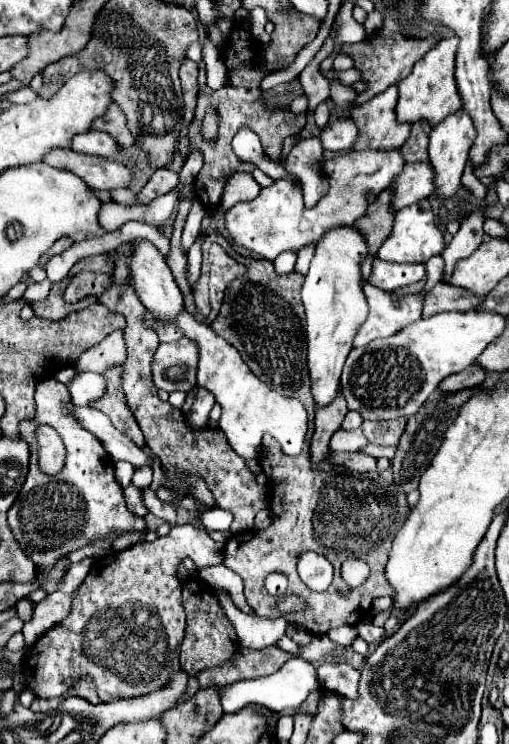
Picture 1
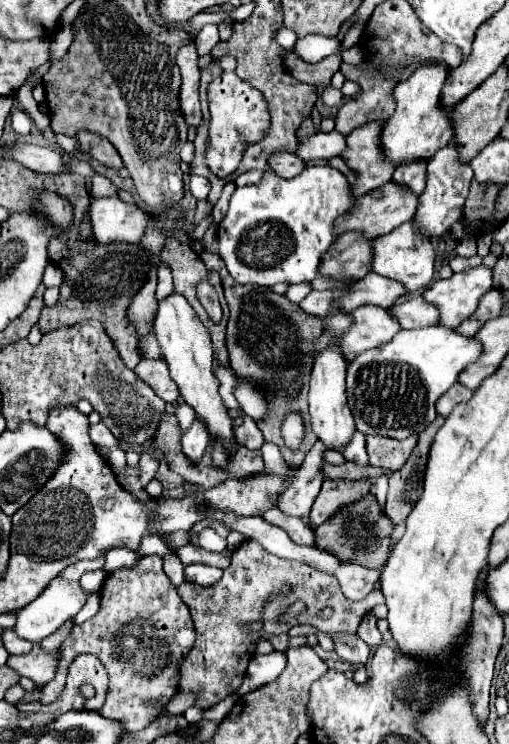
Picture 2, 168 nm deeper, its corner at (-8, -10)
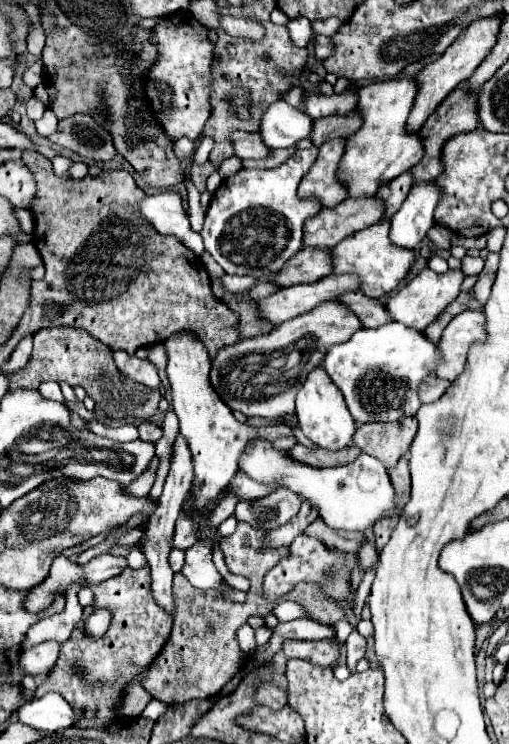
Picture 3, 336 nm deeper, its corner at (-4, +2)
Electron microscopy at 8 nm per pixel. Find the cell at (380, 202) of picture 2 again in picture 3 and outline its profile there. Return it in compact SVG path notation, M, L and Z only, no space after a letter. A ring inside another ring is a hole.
M378 196L346 198L334 208L324 208L318 216L306 222L306 244L318 248L332 248L350 234L368 228L382 220L386 204Z

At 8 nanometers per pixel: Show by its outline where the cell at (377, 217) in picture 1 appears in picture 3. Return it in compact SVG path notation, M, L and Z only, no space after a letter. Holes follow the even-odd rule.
M302 248L286 268L280 270L276 282L280 286L294 286L302 282L316 282L332 274L332 252L328 248Z

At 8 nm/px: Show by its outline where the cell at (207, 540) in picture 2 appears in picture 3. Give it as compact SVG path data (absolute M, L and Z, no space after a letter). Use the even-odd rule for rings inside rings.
M196 542L186 550L186 564L182 568L182 574L196 588L221 589L222 576L212 562L212 548L208 542Z

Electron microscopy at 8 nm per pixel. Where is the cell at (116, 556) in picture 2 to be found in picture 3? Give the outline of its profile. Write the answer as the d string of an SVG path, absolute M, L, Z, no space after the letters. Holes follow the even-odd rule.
M132 546L132 550L128 552L126 560L128 560L130 568L142 568L146 564L146 558L142 556L142 550L138 550L138 546Z

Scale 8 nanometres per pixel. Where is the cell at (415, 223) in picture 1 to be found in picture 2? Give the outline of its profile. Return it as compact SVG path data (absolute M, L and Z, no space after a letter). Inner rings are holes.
M410 222L398 226L396 230L392 230L386 236L374 238L372 240L372 252L374 252L372 272L400 282L406 288L406 292L416 292L416 290L428 286L432 276L434 276L434 248L432 248L432 242L426 240L424 236L420 236L412 228Z

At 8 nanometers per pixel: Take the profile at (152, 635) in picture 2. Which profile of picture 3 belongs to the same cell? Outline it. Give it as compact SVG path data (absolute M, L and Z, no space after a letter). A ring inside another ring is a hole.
M148 564L138 570L126 568L122 574L114 576L106 584L96 584L92 592L94 602L88 608L84 608L82 620L76 624L68 642L62 644L56 666L50 670L46 682L40 688L36 688L36 698L44 696L50 690L56 690L72 706L76 726L106 728L118 720L118 708L124 702L128 684L138 682L138 678L150 670L150 666L166 646L174 616L166 612L162 606L158 606L152 598ZM96 608L106 608L112 614L112 622L106 634L100 638L94 638L84 632L84 620Z

